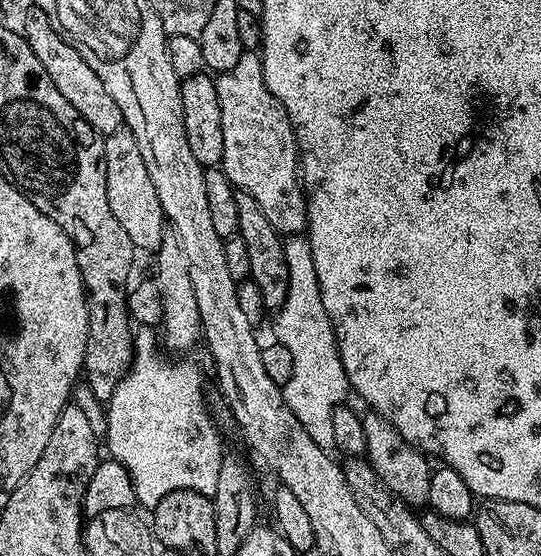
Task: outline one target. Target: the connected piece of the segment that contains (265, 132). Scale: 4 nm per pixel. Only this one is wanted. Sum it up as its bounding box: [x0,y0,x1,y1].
[215,52,307,236]

